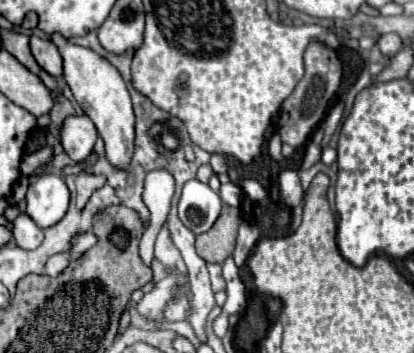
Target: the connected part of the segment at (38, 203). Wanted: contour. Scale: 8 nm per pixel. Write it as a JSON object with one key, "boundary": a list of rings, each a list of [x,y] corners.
{"boundary":[[[44,173],[38,177],[36,183],[28,187],[26,193],[26,213],[34,219],[34,223],[42,229],[56,225],[68,209],[70,191],[62,177]]]}

